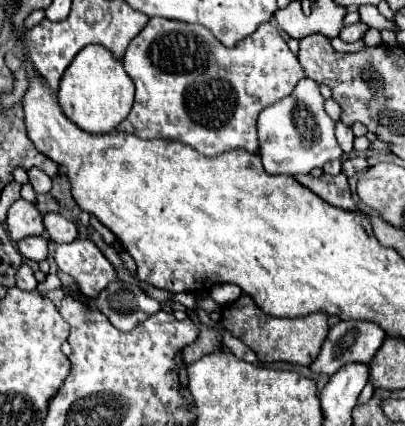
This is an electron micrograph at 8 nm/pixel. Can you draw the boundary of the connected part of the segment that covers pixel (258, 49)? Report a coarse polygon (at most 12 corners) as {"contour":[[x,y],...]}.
{"contour":[[152,17],[122,65],[140,139],[256,153],[304,77],[272,23],[224,47]]}

